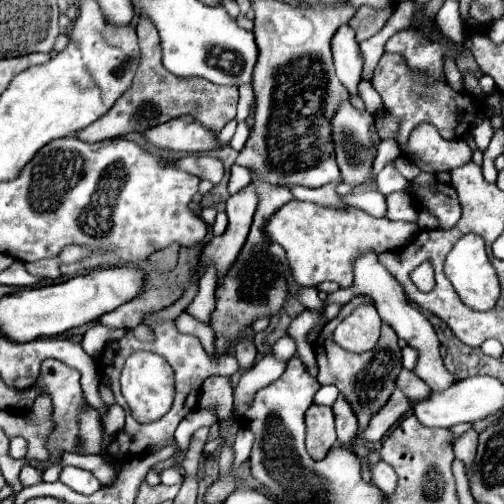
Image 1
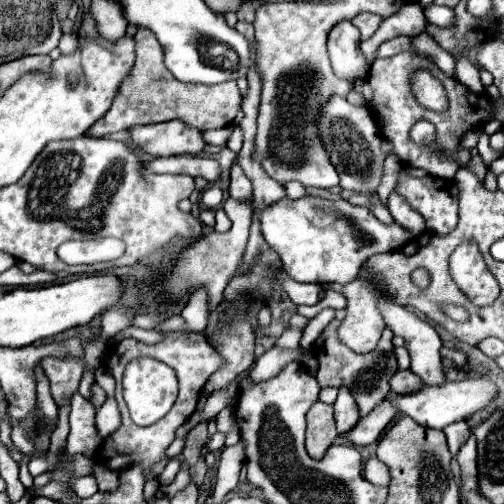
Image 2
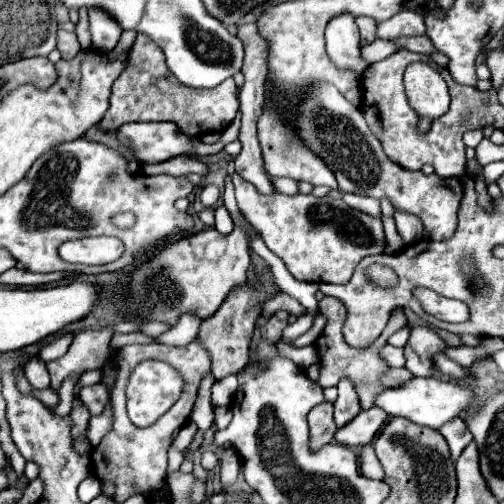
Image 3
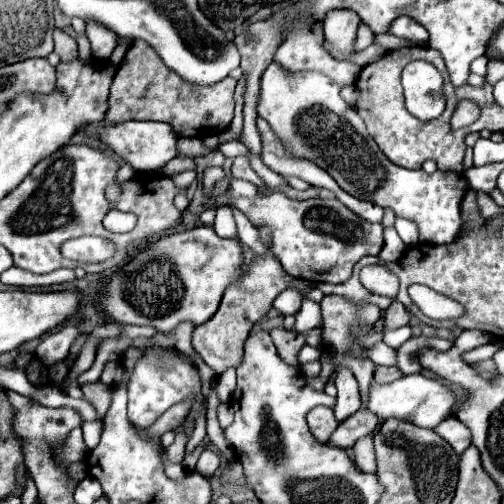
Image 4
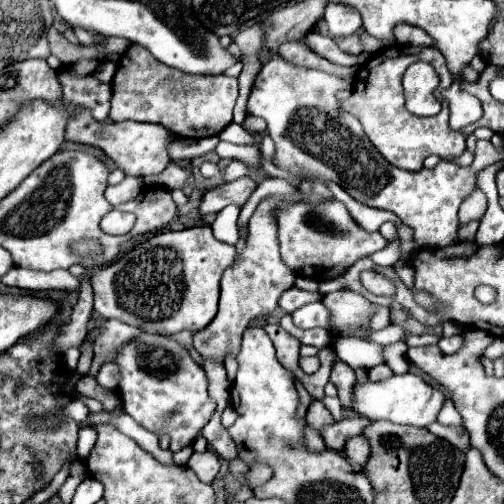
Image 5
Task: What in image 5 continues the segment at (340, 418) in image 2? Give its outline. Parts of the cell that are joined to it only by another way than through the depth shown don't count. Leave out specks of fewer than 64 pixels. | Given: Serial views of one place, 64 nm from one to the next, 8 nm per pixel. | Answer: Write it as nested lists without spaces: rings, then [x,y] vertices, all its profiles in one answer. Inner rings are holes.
[[[336,360],[330,382],[334,382],[334,386],[338,388],[338,398],[340,398],[342,410],[352,410],[352,388],[356,384],[356,376],[354,376],[352,368],[348,368],[348,364]]]

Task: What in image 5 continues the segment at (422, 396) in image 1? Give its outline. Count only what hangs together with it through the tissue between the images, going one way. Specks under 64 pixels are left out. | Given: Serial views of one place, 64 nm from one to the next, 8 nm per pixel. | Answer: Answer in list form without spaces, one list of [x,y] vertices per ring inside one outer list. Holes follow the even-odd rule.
[[[380,364],[380,366],[374,366],[372,370],[370,370],[370,380],[372,382],[378,382],[378,380],[386,380],[386,378],[390,378],[390,376],[394,376],[394,372],[388,368],[388,366],[384,366],[384,364]]]

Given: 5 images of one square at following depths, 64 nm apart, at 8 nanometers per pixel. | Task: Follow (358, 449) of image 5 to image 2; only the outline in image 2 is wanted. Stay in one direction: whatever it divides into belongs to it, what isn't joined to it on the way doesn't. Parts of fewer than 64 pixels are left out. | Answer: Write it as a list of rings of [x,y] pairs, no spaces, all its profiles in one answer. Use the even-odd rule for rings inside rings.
[[[372,456],[372,458],[366,462],[364,476],[366,476],[372,484],[376,484],[376,486],[388,486],[388,484],[390,484],[388,466],[386,466],[384,462],[380,462],[376,456]]]

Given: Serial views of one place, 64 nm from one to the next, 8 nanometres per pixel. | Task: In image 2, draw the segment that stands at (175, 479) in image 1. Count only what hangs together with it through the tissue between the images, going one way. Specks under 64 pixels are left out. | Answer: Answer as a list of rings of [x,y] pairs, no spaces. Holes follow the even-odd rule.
[[[172,460],[172,462],[168,462],[166,468],[164,468],[164,472],[162,472],[160,478],[158,478],[160,484],[170,484],[170,482],[174,482],[178,470],[180,470],[180,460]]]

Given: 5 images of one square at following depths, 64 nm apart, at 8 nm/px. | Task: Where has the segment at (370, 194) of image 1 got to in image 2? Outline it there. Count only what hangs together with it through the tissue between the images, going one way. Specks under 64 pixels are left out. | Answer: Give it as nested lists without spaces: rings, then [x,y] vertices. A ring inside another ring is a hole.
[[[372,194],[370,196],[370,202],[372,202],[372,214],[378,218],[378,220],[382,220],[382,222],[386,222],[386,224],[392,224],[394,222],[394,218],[390,216],[390,212],[388,212],[388,208],[380,202],[380,198],[376,196],[376,194]]]

